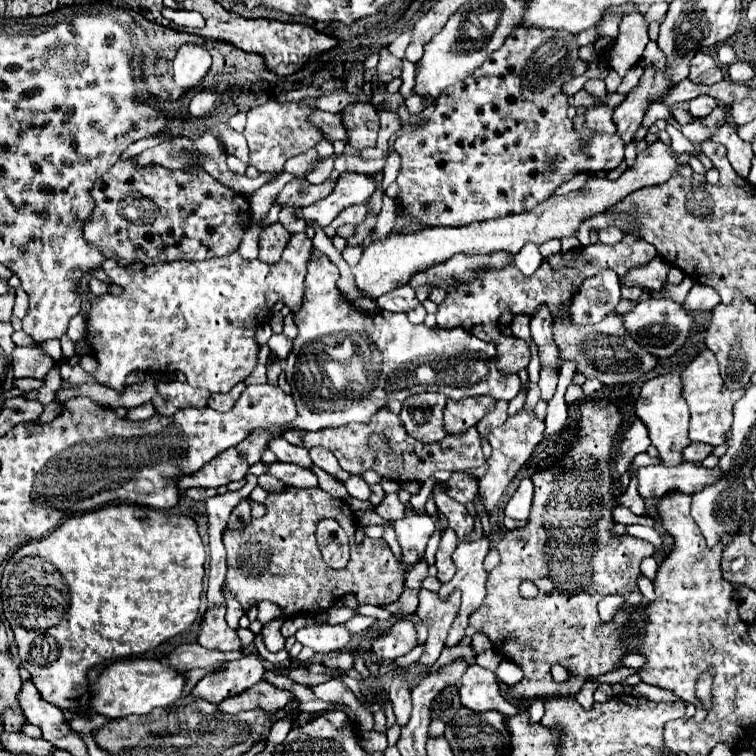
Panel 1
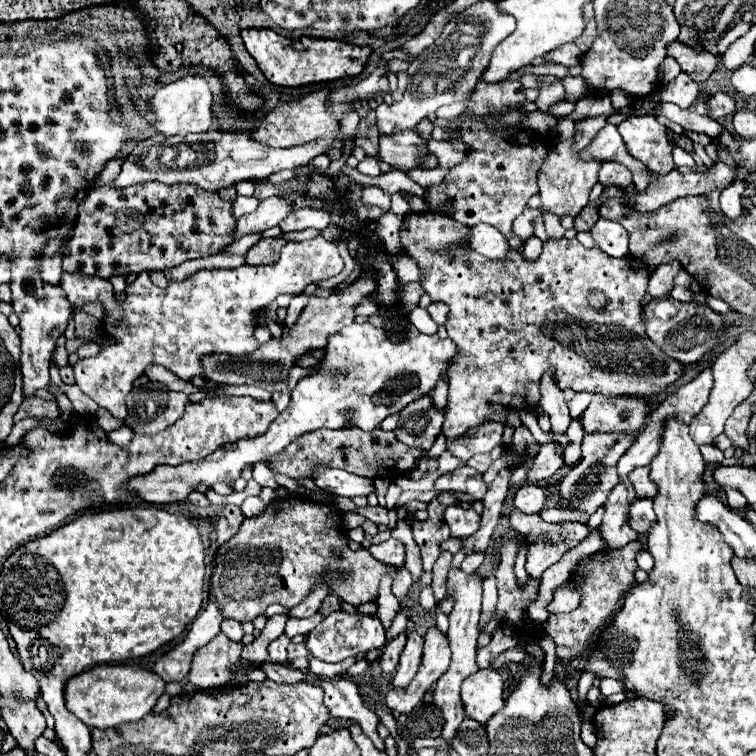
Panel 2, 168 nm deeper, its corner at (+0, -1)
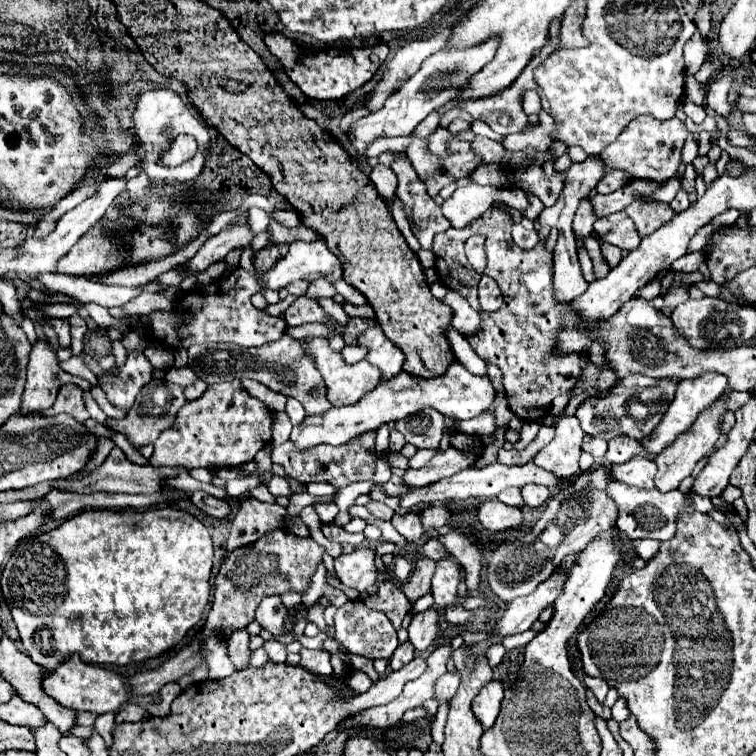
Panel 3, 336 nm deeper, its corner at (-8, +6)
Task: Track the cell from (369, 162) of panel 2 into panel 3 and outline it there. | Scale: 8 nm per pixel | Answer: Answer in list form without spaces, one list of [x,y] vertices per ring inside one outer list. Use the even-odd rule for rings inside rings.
[[[376,165],[370,173],[370,181],[376,185],[378,193],[384,197],[384,199],[392,199],[394,193],[396,193],[396,175],[390,167],[386,165]]]

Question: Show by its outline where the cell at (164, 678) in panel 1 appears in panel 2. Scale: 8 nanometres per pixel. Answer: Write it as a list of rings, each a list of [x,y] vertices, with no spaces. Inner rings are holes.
[[[104,664],[72,676],[64,686],[64,700],[66,700],[66,708],[74,716],[78,716],[86,726],[114,728],[124,722],[142,720],[154,708],[158,696],[164,694],[164,688],[166,682],[154,672],[142,670],[138,666]]]

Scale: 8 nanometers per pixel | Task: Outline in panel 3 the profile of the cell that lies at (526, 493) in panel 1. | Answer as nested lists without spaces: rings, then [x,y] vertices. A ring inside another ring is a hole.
[[[530,483],[530,485],[522,487],[522,497],[524,497],[524,503],[528,507],[538,507],[538,505],[542,505],[550,497],[550,489],[544,487],[544,485]]]

